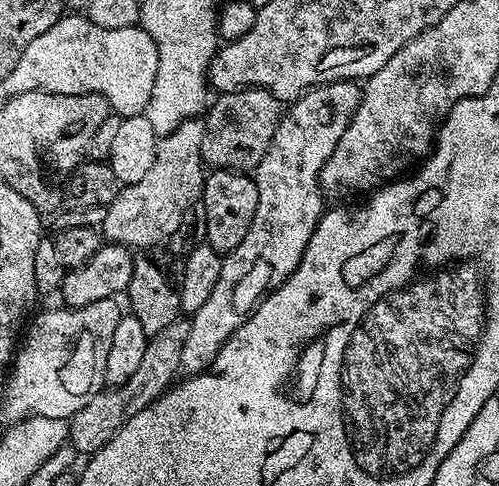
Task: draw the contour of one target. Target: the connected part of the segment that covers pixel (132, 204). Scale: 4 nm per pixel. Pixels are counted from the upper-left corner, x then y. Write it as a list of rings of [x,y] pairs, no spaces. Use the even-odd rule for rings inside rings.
[[[199,117],[187,118],[174,132],[163,135],[157,141],[154,152],[154,164],[150,164],[150,172],[138,180],[138,184],[121,186],[118,196],[109,204],[106,220],[102,227],[102,234],[108,242],[117,242],[120,246],[129,248],[156,248],[160,241],[171,239],[172,233],[178,224],[186,221],[186,213],[192,205],[201,201],[204,193],[206,177],[206,163],[202,156],[202,140],[204,139],[204,124]]]

